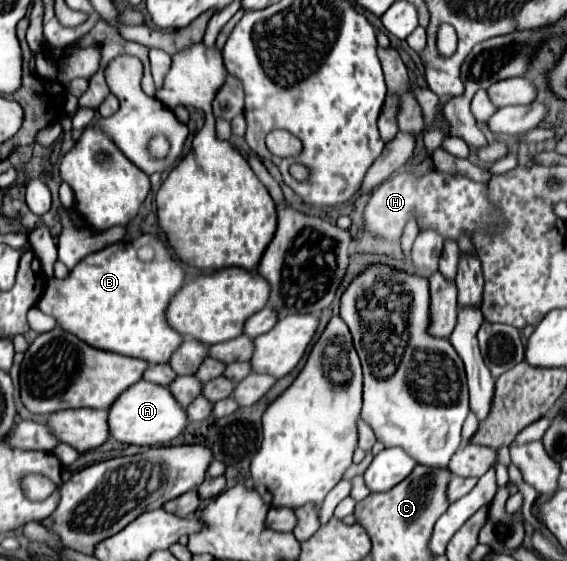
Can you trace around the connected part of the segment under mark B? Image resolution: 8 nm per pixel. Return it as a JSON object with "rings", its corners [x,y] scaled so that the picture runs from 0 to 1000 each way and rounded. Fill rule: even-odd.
{"rings":[[[250,417],[236,428],[212,428],[176,449],[155,453],[155,460],[138,467],[113,499],[92,496],[88,503],[102,510],[109,531],[102,535],[88,524],[85,503],[81,524],[67,535],[67,549],[95,563],[113,588],[159,610],[159,617],[257,638],[265,649],[286,649],[296,645],[325,610],[321,595],[314,595],[293,570],[293,549],[303,528],[325,510],[325,496],[328,485],[303,456],[296,435],[275,417]],[[254,439],[268,439],[272,446],[265,467],[243,460],[243,446]]]}

